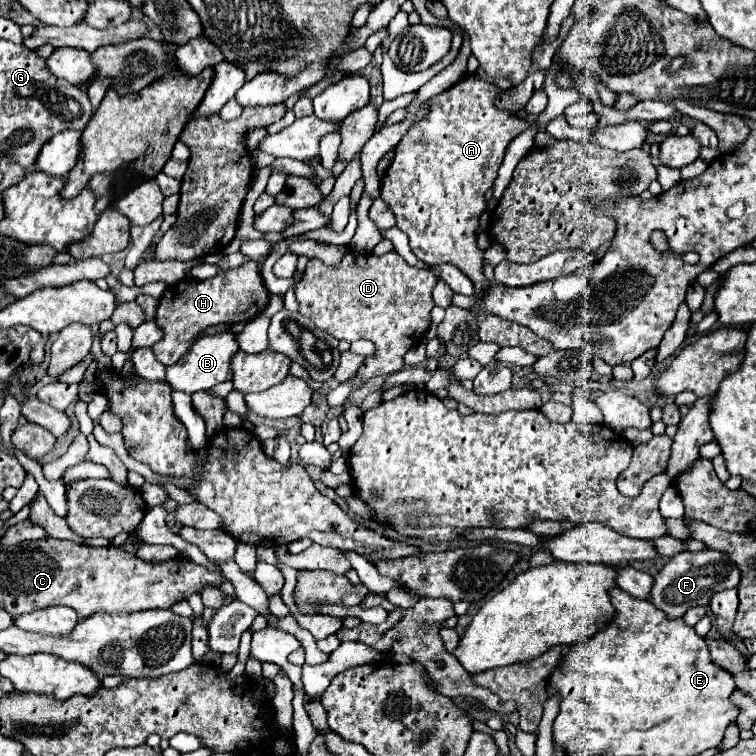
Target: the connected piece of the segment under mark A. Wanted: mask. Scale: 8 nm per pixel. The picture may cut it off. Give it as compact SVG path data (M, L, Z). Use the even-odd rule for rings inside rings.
M467 74L445 92L429 98L427 114L421 120L413 122L407 134L401 138L395 150L393 164L389 166L389 170L381 180L381 198L393 210L397 218L397 228L409 236L413 254L429 266L435 266L439 262L455 264L467 276L471 276L477 296L483 292L487 284L481 272L483 252L475 244L479 214L487 206L485 192L493 186L497 178L497 170L503 162L509 140L525 132L527 128L537 128L537 122L521 120L517 114L509 110L497 110L495 98L499 94L501 94L499 86L491 84L479 74Z

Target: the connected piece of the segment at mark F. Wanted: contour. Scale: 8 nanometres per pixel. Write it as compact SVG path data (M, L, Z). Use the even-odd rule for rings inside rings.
M703 548L699 552L679 552L675 554L665 568L655 576L653 592L649 594L649 600L663 610L669 618L679 618L685 614L687 608L693 606L705 606L709 604L709 596L727 588L735 588L741 580L741 570L737 568L735 562L729 560L729 554Z

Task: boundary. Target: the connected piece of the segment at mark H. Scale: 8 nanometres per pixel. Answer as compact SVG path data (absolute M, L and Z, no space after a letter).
M245 262L237 268L219 272L215 278L209 280L181 280L169 286L159 302L155 316L155 324L165 332L163 340L153 344L157 360L165 366L175 364L189 350L195 336L207 326L253 320L257 314L263 312L267 296L269 292L263 284L261 274L257 272L255 262Z

